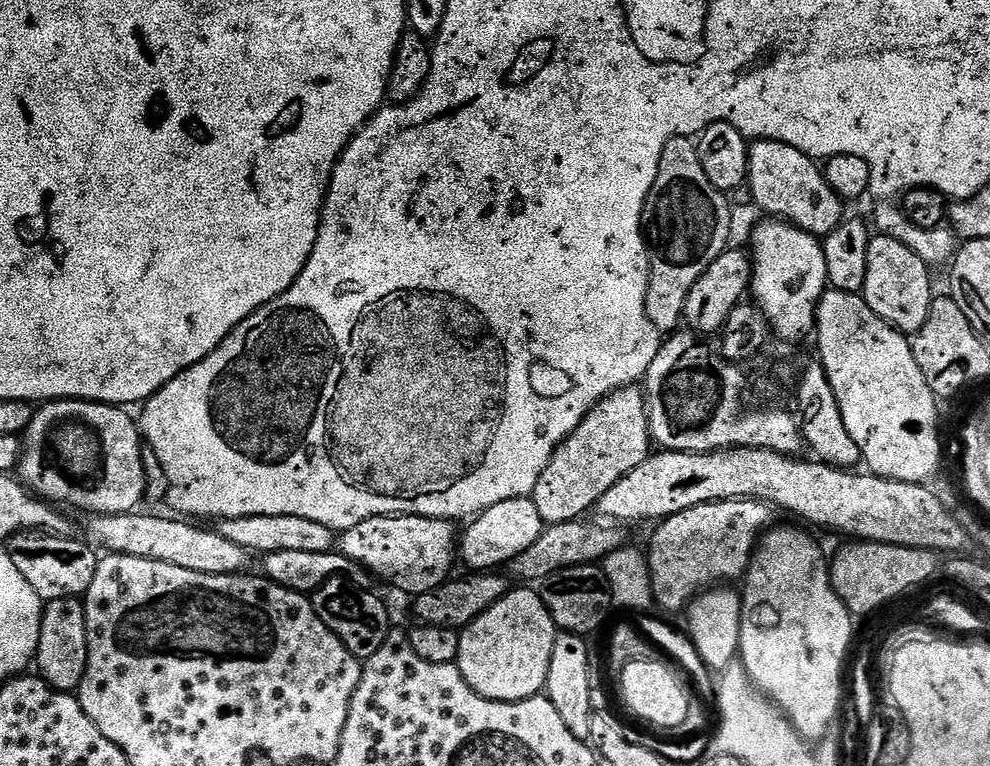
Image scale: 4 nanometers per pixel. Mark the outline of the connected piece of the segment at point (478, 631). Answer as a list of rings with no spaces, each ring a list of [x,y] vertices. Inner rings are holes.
[[[516,587],[460,632],[454,663],[468,685],[488,700],[518,702],[539,696],[548,687],[550,653],[558,629],[540,595],[531,587]]]

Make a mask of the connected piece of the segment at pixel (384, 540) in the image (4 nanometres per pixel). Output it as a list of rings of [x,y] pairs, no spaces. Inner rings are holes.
[[[375,516],[358,522],[358,526],[350,526],[339,533],[338,551],[341,556],[350,558],[373,577],[381,576],[388,584],[393,584],[409,598],[426,594],[426,590],[434,590],[442,586],[453,575],[452,563],[458,560],[458,528],[451,520],[439,520],[429,516]]]

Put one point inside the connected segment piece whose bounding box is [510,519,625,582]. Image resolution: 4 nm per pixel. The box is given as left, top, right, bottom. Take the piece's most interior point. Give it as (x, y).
(573, 543)

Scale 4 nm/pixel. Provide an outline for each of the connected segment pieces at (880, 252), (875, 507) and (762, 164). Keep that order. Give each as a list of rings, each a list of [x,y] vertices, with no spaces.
[[[873,235],[867,251],[867,272],[863,298],[880,318],[907,336],[920,332],[929,317],[934,299],[931,269],[908,246],[889,236]]]
[[[723,448],[717,452],[656,450],[644,459],[642,466],[634,466],[630,474],[614,482],[614,486],[610,486],[610,490],[606,490],[606,494],[602,494],[602,498],[596,503],[595,511],[601,512],[605,521],[624,525],[636,524],[639,520],[663,522],[682,510],[713,504],[719,500],[759,500],[761,504],[767,504],[773,509],[785,508],[786,511],[801,516],[805,525],[817,524],[820,528],[841,532],[842,535],[848,536],[844,538],[855,538],[860,542],[925,548],[928,552],[937,554],[960,554],[963,553],[960,551],[970,544],[968,531],[956,521],[954,514],[950,514],[942,506],[931,487],[887,480],[871,474],[859,476],[859,471],[833,468],[831,464],[817,462],[812,458],[796,459],[800,458],[769,448]]]
[[[757,140],[748,150],[747,191],[752,191],[752,200],[768,218],[787,220],[794,227],[823,238],[843,224],[846,219],[845,201],[828,185],[821,165],[811,156],[773,140]]]

